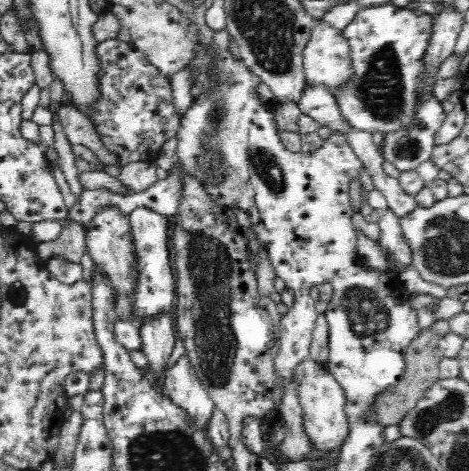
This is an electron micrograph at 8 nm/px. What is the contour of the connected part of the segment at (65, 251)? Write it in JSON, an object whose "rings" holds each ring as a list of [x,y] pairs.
{"rings":[[[63,218],[62,222],[61,235],[56,240],[46,241],[37,246],[36,254],[44,260],[55,255],[79,264],[86,249],[85,230],[78,220],[69,222]]]}

